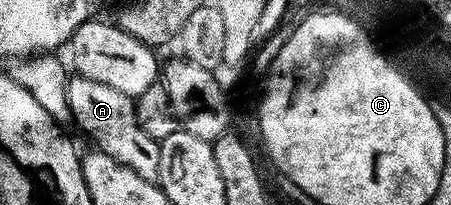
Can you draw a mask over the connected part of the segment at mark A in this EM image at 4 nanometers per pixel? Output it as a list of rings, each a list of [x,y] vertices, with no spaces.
[[[73,74],[66,83],[66,97],[74,123],[96,142],[93,144],[99,150],[114,157],[114,161],[134,169],[138,177],[159,180],[160,144],[154,137],[150,137],[150,133],[146,133],[146,129],[138,126],[133,96],[118,93],[118,89],[110,89],[110,85],[102,85],[98,81]]]

